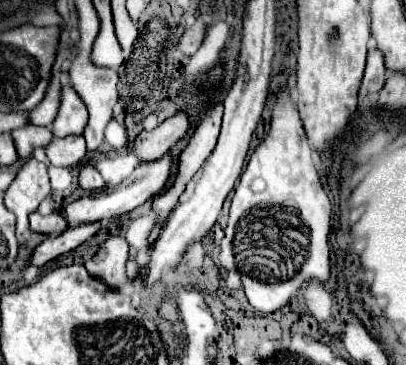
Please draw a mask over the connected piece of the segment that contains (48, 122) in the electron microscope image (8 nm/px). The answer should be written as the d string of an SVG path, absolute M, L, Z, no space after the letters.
M54 73L54 79L46 91L46 99L42 99L42 103L30 111L30 123L34 125L44 125L44 127L52 127L56 115L58 115L58 109L60 109L60 99L62 99L62 93L60 93L60 81L58 81L58 75Z

